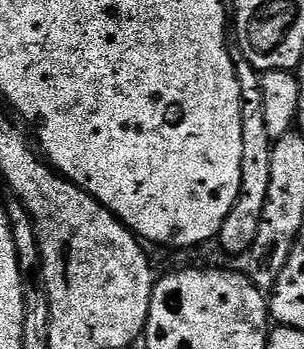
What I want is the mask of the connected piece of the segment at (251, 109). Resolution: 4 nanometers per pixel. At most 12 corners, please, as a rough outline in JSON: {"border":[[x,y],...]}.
{"border":[[238,44],[240,195],[216,241],[245,255],[268,199],[274,142],[259,70]]}

